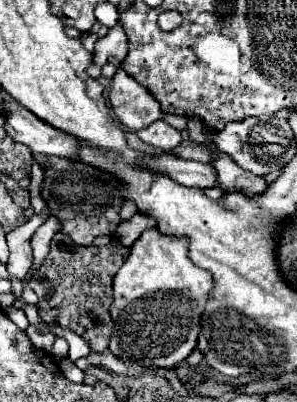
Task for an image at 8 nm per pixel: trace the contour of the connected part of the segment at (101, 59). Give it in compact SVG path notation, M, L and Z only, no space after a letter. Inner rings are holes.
M121 23L109 29L105 37L95 43L95 63L101 67L105 63L119 65L127 57L127 35L121 29Z

